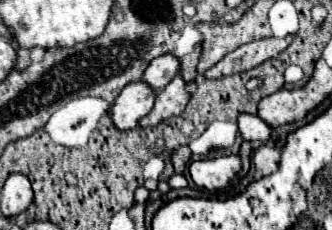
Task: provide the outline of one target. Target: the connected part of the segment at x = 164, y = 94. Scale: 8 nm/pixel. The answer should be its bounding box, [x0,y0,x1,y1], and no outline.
[138,74,190,128]

